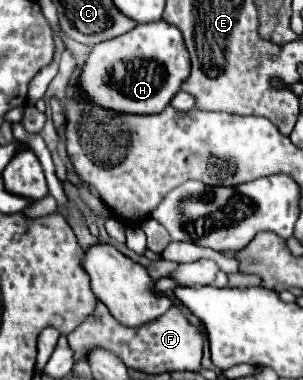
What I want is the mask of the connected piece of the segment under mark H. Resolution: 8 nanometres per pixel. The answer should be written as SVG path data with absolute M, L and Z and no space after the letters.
M163 19L137 25L131 33L103 41L89 53L81 73L83 93L107 109L121 113L159 113L191 73L191 61L181 31Z

